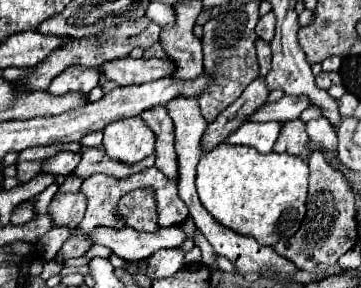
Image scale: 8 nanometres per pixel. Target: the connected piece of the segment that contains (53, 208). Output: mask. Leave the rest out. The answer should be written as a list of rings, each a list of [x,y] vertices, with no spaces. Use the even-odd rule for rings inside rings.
[[[75,192],[75,194],[57,194],[51,204],[49,204],[49,216],[55,226],[67,226],[67,228],[75,228],[79,226],[83,214],[87,208],[87,198],[83,192]]]

